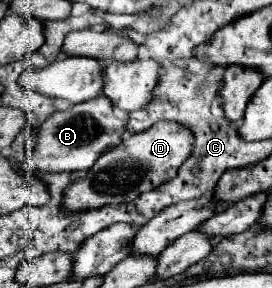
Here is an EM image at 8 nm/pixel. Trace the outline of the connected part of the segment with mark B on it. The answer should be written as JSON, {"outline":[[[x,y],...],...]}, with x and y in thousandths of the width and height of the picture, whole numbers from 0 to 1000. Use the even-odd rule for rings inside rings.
{"outline":[[[382,333],[338,340],[301,361],[272,361],[243,389],[206,389],[176,403],[140,438],[132,486],[96,507],[96,549],[74,563],[74,583],[96,604],[331,590],[360,542],[441,500],[441,458],[456,451],[456,431],[456,417],[426,410],[404,347]]]}

